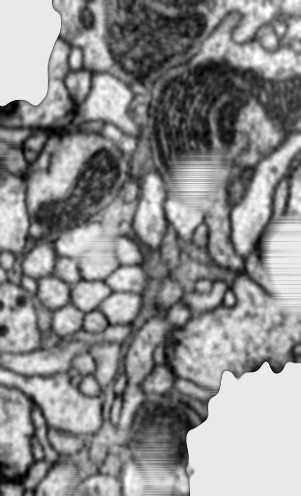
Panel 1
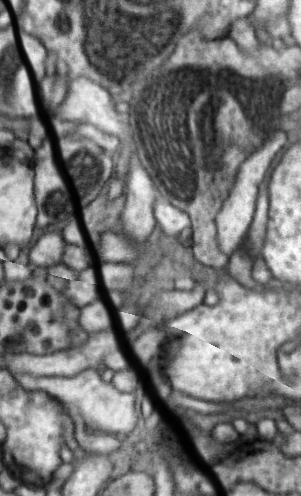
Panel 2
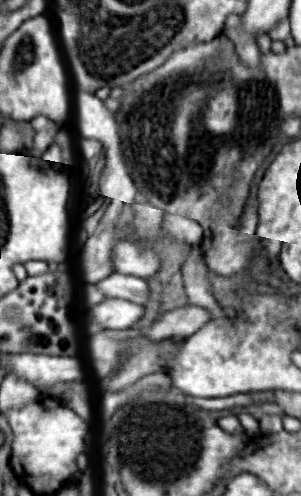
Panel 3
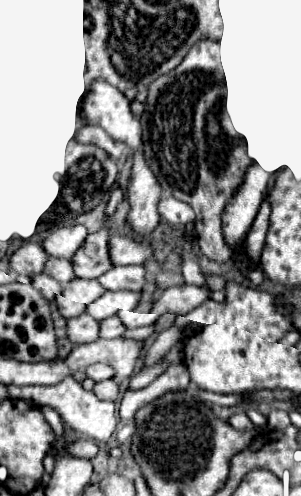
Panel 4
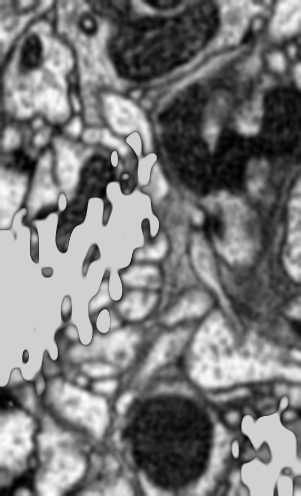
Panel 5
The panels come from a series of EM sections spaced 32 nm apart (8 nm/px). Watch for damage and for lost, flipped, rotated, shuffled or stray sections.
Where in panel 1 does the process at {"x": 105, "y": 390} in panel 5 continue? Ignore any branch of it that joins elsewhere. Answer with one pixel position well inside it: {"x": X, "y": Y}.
{"x": 89, "y": 386}

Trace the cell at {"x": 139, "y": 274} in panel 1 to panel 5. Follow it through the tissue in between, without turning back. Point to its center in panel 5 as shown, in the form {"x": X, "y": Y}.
{"x": 140, "y": 276}

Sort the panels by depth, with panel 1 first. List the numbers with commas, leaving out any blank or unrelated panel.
1, 2, 4, 3, 5

